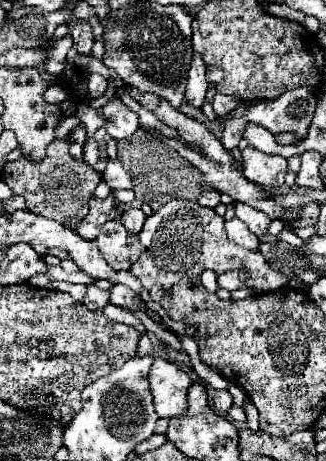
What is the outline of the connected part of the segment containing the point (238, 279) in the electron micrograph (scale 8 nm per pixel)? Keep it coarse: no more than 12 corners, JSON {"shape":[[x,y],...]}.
{"shape":[[228,271],[218,275],[222,289],[234,291],[244,287],[246,271]]}

